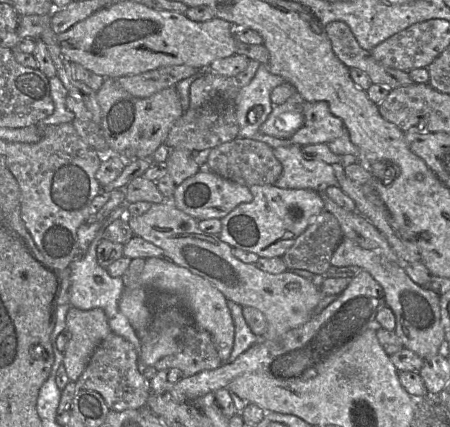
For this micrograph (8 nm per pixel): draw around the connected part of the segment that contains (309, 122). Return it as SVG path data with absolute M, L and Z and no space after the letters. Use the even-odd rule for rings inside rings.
M325 101L304 102L303 115L303 125L290 138L292 144L328 144L338 138L344 130L342 120L330 112Z

